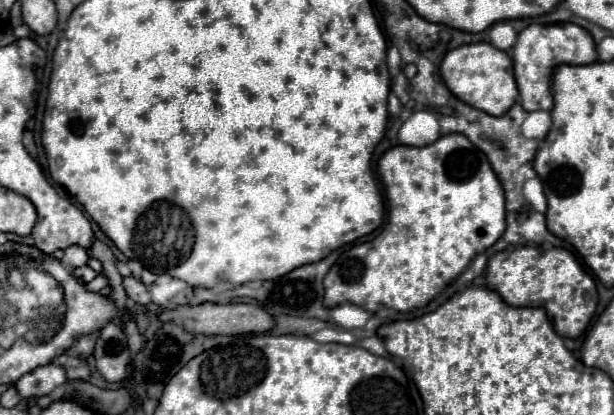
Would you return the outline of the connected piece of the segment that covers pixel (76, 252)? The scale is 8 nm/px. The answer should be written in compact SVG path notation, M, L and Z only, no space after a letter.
M71 245L71 247L65 249L65 255L63 255L61 263L65 267L81 267L81 265L87 265L87 259L89 259L87 249L83 249L79 245Z

